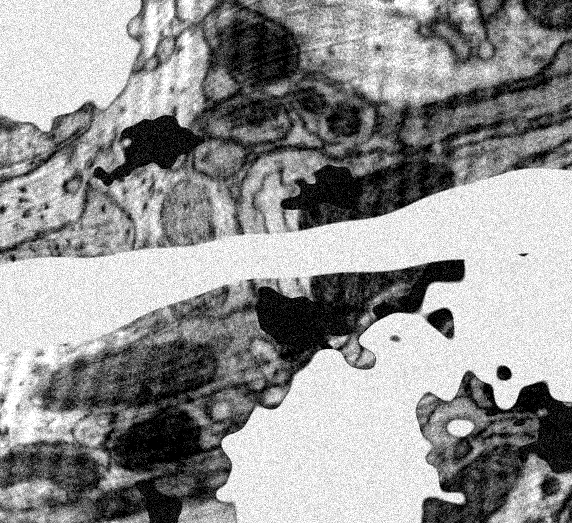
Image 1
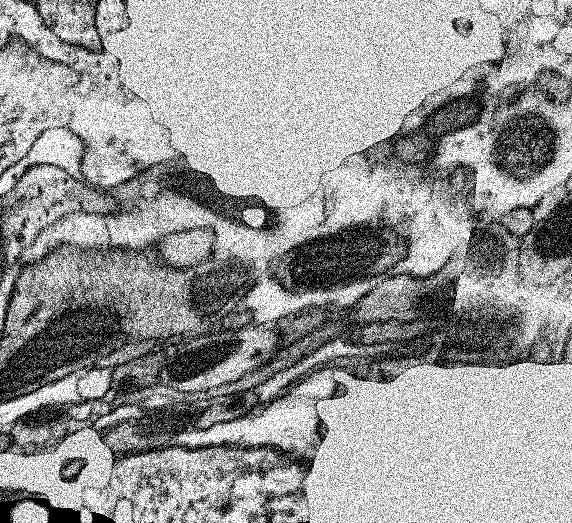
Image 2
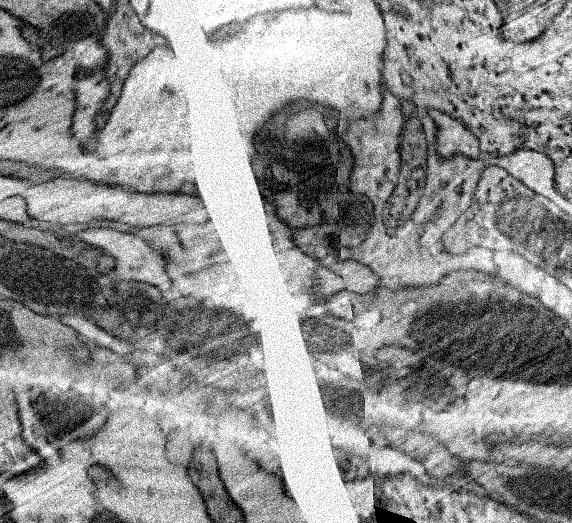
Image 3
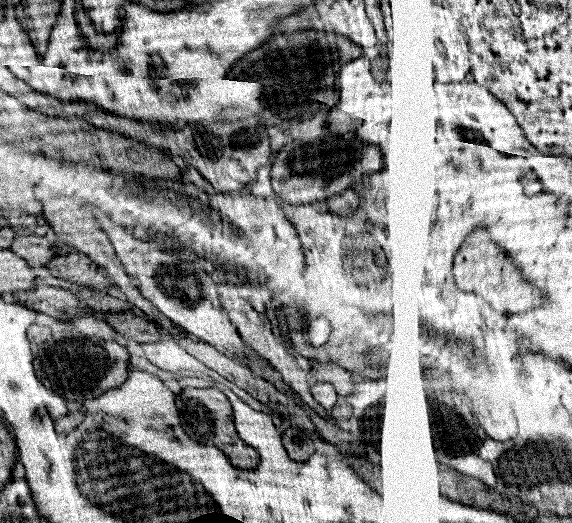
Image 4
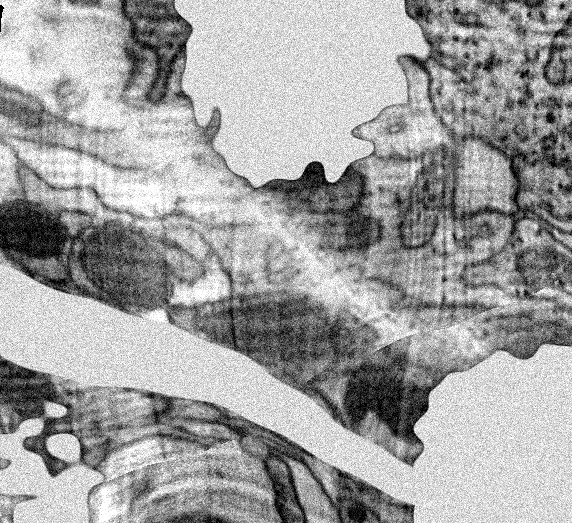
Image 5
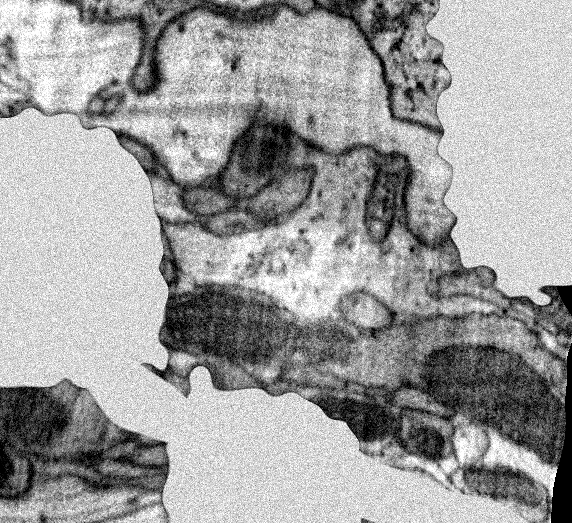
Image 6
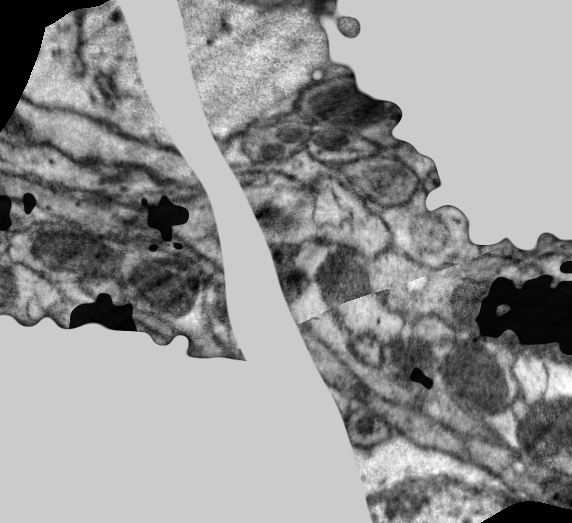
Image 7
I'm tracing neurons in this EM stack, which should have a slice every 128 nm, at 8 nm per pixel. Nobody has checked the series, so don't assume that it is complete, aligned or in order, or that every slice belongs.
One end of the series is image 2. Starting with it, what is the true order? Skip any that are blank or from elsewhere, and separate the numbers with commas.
2, 6, 5, 3, 7, 1, 4

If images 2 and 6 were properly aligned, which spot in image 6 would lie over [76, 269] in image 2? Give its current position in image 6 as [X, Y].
[497, 336]

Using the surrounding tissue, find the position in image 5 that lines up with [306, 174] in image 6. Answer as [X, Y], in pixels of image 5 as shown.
[343, 189]

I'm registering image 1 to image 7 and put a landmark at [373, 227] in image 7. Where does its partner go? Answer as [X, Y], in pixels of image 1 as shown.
[243, 225]

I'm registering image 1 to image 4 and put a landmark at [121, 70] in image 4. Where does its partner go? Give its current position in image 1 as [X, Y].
[403, 42]

